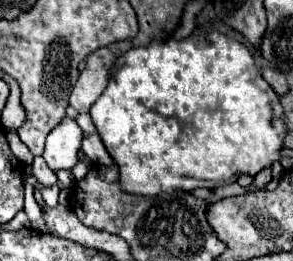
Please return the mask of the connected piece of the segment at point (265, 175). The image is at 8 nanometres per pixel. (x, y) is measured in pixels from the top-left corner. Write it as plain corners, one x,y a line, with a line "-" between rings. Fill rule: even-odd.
271,167
260,171
255,177
253,183
247,188
248,191
258,191
263,189
272,180

